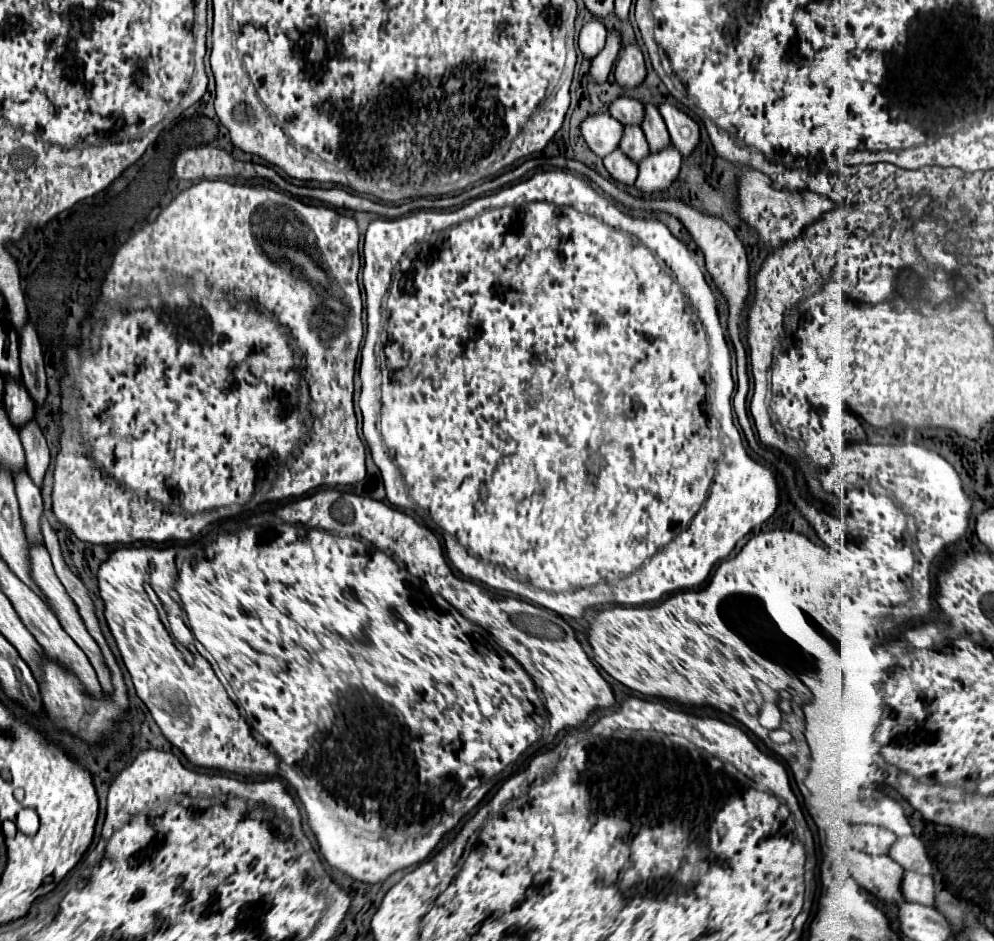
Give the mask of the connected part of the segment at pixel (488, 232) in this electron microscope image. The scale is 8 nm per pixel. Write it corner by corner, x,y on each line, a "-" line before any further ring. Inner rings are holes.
550,170
550,172
536,172
536,174
534,174
534,176
532,176
532,178
528,178
528,180
524,180
524,182
516,182
516,184
512,184
512,186
508,186
508,188
502,188
502,190
498,190
498,192
494,192
494,194
488,194
488,196
482,196
482,198
478,198
478,200
472,200
472,202
470,202
470,204
466,204
466,206
462,206
462,208
458,208
458,210
452,210
452,212
436,212
436,210
418,210
418,212
414,212
414,214
408,214
408,216
402,216
402,218
376,218
376,220
372,220
372,222
370,222
370,226
368,226
368,230
366,230
366,242
364,242
364,268
362,268
362,280
364,280
364,288
366,288
366,312
368,312
368,332
366,332
366,338
364,338
364,346
362,346
362,364
360,364
360,378
362,378
362,392
360,392
360,410
362,410
362,418
364,418
364,428
362,428
362,432
364,432
364,442
366,442
366,444
368,444
368,448
370,448
370,454
372,454
372,460
374,460
374,464
376,464
376,466
378,466
378,468
380,468
380,472
382,472
382,480
384,480
384,488
386,488
386,498
388,498
388,500
390,500
390,504
392,504
392,506
398,506
398,508
402,508
402,510
412,510
412,512
414,512
414,514
416,514
416,516
418,516
418,518
420,518
420,520
422,520
422,522
424,522
424,524
426,524
426,526
428,526
428,528
432,528
432,530
436,530
436,532
446,532
446,534
448,534
448,536
450,536
450,540
456,540
456,542
458,542
458,548
460,548
460,550
446,550
446,556
448,556
448,560
450,560
450,564
452,564
452,566
454,566
454,568
456,568
456,570
458,570
458,572
460,572
460,574
462,574
462,576
464,576
464,578
468,578
468,580
474,580
474,582
480,582
480,584
486,584
486,586
490,586
490,588
494,588
494,589
496,589
496,590
499,590
499,591
502,591
502,592
505,592
505,593
509,593
509,594
516,594
516,596
518,596
518,598
522,598
522,600
526,600
526,602
532,602
532,604
538,604
538,606
542,606
542,608
548,608
548,610
552,610
552,612
556,612
556,614
560,614
560,616
570,616
570,618
580,618
580,616
582,616
582,614
584,614
584,610
586,610
586,608
594,608
594,607
596,607
596,606
601,606
601,605
603,605
603,604
613,604
613,605
621,605
621,606
644,606
644,605
646,605
646,604
651,604
651,603
655,603
655,602
658,602
658,601
660,601
660,598
662,598
662,596
666,596
666,594
674,594
674,590
692,590
692,588
696,588
696,586
700,586
700,584
702,584
702,582
704,582
704,580
706,580
706,578
708,578
708,574
710,574
710,570
712,570
712,568
714,568
714,564
716,564
716,562
720,562
720,560
724,560
724,558
726,558
726,556
728,556
728,554
730,554
730,552
732,552
732,550
734,550
734,546
736,546
736,542
738,542
738,540
740,540
740,538
742,538
742,536
744,536
744,534
748,534
748,532
750,532
750,530
752,530
752,528
756,528
756,526
760,526
760,524
762,524
762,522
766,522
766,520
768,520
768,518
770,518
770,516
772,516
772,514
774,514
774,512
776,512
776,508
778,508
778,502
780,502
780,496
778,496
778,476
776,476
776,472
774,472
774,470
772,470
772,468
768,468
768,466
764,466
764,464
760,464
760,462
756,462
756,460
754,460
754,458
752,458
752,456
750,456
750,454
748,454
748,452
746,452
746,448
744,448
744,444
742,444
742,438
740,438
740,432
738,432
738,428
736,428
736,426
734,426
734,420
733,420
733,414
732,414
732,413
733,413
733,407
732,407
732,395
733,395
733,393
734,393
734,391
735,391
735,382
734,382
734,381
733,381
733,378
732,378
732,374
730,374
730,348
728,348
728,342
726,342
726,332
724,332
724,326
722,326
722,324
720,324
720,312
718,312
718,292
716,292
716,290
714,290
714,288
712,288
712,286
710,286
710,284
708,284
708,282
706,282
706,276
704,276
704,272
702,272
702,268
700,268
700,266
698,266
698,262
696,262
696,260
694,260
694,254
692,254
692,252
690,252
690,250
688,250
688,248
686,248
686,244
684,244
684,242
680,242
680,240
678,240
678,238
676,238
676,236
674,236
674,234
672,234
672,232
670,232
670,230
668,230
668,226
666,226
666,224
664,224
664,222
660,222
660,220
656,220
656,218
638,218
638,216
632,216
632,214
626,214
626,212
622,212
622,210
620,210
620,208
618,208
618,206
616,206
616,204
614,204
614,202
612,202
612,200
608,200
608,198
604,198
604,196
602,196
602,194
598,194
598,192
596,192
596,190
594,190
594,188
592,188
592,186
590,186
590,184
588,184
588,182
586,182
586,180
584,180
584,178
582,178
582,176
578,176
578,174
572,174
572,172
568,172
568,170
-
520,228
522,228
522,236
526,236
526,244
524,244
524,246
522,246
522,244
514,244
514,240
518,240
518,242
520,242
520,234
518,234
518,232
520,232
-
708,338
714,338
714,360
712,360
712,354
710,354
710,344
708,344

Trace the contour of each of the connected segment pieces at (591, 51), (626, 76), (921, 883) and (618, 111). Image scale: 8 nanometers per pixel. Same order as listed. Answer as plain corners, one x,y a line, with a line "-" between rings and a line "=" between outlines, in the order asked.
592,18
590,22
586,22
582,26
580,36
578,36
578,46
588,60
592,60
604,48
606,34
608,34
608,30
604,28
600,18
=
626,44
616,60
616,82
628,88
634,88
642,84
646,76
646,66
644,66
644,56
638,48
638,44
=
906,870
902,876
902,896
918,904
934,906
934,884
930,876
=
620,96
620,98
612,100
608,112
622,124
640,124
642,116
644,116
642,102
638,102
636,98
630,98
630,96

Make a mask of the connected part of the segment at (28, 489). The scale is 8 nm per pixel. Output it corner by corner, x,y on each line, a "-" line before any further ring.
26,470
14,472
14,484
16,484
16,496
20,502
20,514
22,514
22,524
26,538
36,542
42,542
40,534
40,518
42,518
42,496
40,488
32,484
32,478
28,476

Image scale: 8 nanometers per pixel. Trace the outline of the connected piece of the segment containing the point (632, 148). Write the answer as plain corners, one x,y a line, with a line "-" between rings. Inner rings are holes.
624,126
624,136
620,140
620,148
634,162
640,162
650,152
646,136
644,136
644,132
642,132
640,126

